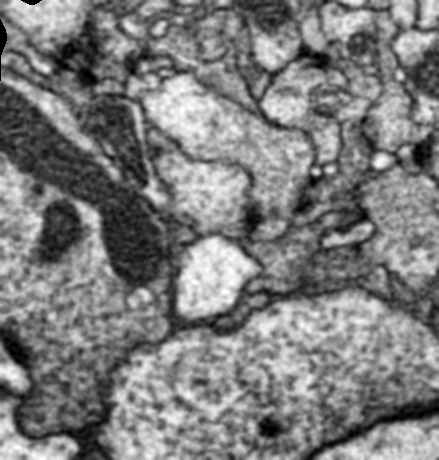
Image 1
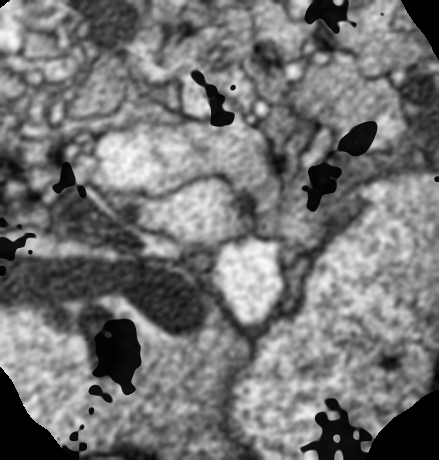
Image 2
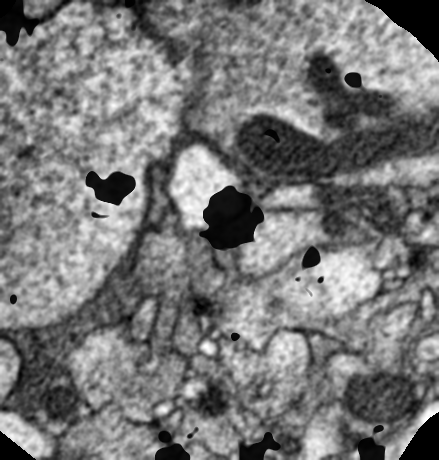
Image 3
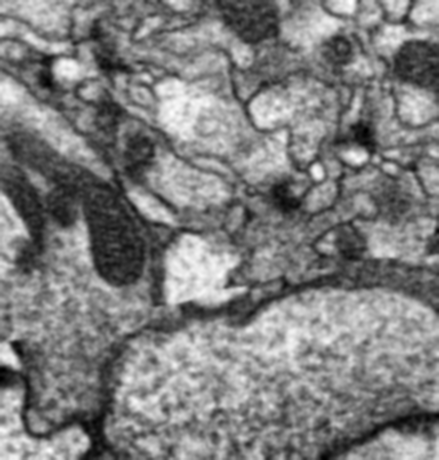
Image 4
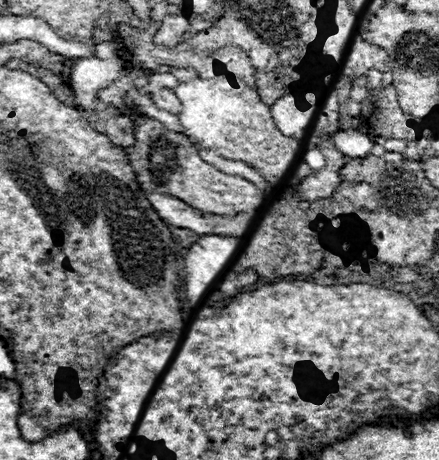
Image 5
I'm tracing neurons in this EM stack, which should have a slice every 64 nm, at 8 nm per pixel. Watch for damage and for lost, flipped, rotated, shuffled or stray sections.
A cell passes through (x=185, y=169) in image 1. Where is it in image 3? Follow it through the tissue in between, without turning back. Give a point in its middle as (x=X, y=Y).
(x=260, y=241)

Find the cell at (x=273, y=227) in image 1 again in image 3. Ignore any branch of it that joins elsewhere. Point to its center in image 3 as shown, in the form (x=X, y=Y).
(x=211, y=280)

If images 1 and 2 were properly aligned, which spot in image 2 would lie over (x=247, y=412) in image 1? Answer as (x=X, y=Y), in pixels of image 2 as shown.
(x=362, y=363)

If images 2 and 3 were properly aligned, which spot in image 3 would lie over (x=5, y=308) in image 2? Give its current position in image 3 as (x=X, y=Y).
(x=430, y=102)

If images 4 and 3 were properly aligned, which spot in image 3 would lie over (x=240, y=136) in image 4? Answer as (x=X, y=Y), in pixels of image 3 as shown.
(x=284, y=310)

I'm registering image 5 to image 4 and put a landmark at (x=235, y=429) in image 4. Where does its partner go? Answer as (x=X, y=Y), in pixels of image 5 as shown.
(x=210, y=425)

